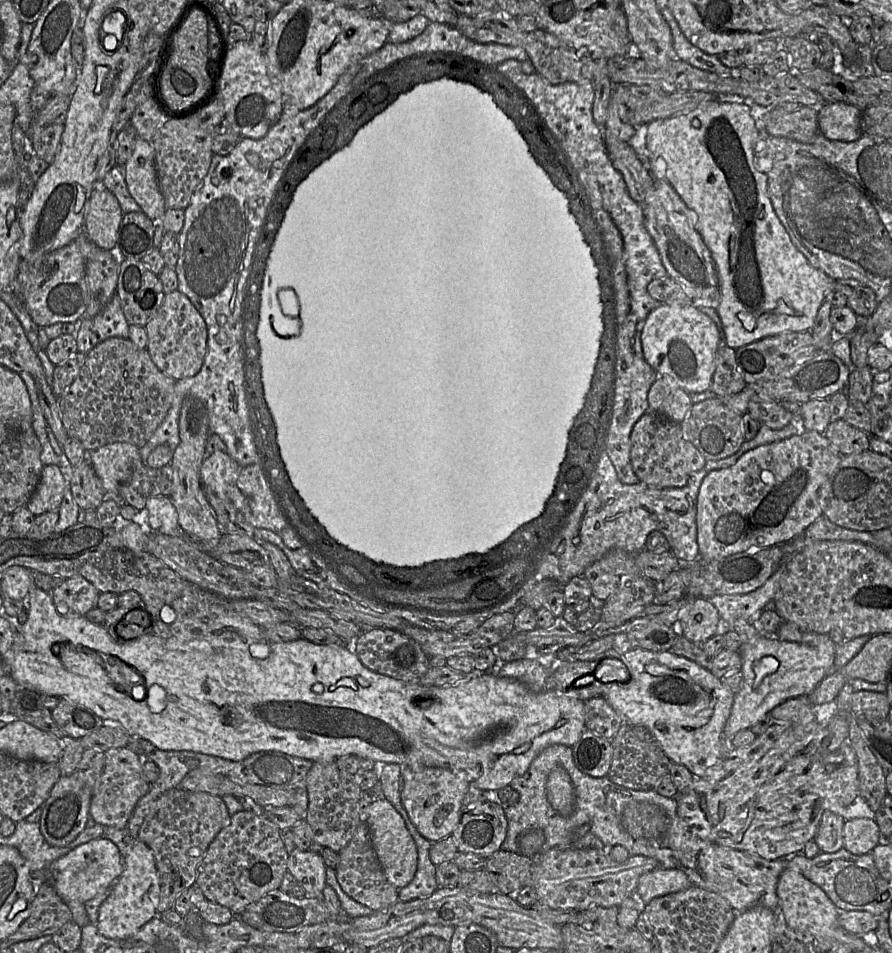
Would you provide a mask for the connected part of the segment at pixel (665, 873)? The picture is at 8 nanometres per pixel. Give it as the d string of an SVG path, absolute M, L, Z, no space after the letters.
M656 868L643 874L637 885L636 897L646 905L652 899L690 888L692 882L679 869Z

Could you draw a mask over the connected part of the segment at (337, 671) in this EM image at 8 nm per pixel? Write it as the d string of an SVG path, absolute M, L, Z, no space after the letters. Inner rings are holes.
M32 582L30 589L29 589L28 604L29 604L28 619L21 627L16 628L16 639L15 639L15 643L13 646L13 663L12 663L12 667L11 667L10 676L16 681L16 683L21 687L31 687L31 688L35 689L36 691L38 691L40 694L48 694L51 696L55 696L59 699L67 699L67 700L71 700L72 702L75 702L77 704L80 704L84 707L92 710L98 717L100 717L104 721L104 724L118 725L118 726L122 727L131 736L133 736L135 738L142 738L142 739L148 740L155 747L157 747L160 750L164 750L164 751L191 751L191 752L196 752L196 753L201 753L201 754L206 754L206 755L224 758L224 759L230 760L230 761L242 761L245 758L249 757L250 755L257 753L257 752L261 752L261 751L277 751L277 752L285 753L285 754L290 755L290 756L308 759L308 760L312 761L313 763L315 763L315 762L334 762L338 758L346 756L346 755L356 755L356 756L360 757L361 759L370 759L370 760L373 760L375 762L381 762L381 763L385 763L385 764L396 763L396 764L399 764L400 766L402 766L403 768L410 768L413 771L421 771L426 767L438 767L438 768L445 768L445 769L450 769L450 770L464 771L467 774L470 783L474 782L478 788L483 789L483 790L498 791L498 790L502 789L503 787L510 785L510 783L512 782L512 780L514 778L522 776L528 770L528 768L529 768L531 762L534 760L534 758L540 752L542 752L545 748L552 746L552 745L556 745L556 744L561 744L564 746L572 747L580 739L582 733L586 730L585 713L584 713L585 701L582 701L580 699L565 695L563 693L564 691L546 690L546 691L541 692L541 693L535 693L535 692L531 691L528 687L526 687L524 684L522 684L521 682L514 680L514 679L510 679L510 678L499 677L495 674L495 672L477 673L477 675L474 678L470 679L469 681L467 681L465 683L455 683L451 686L438 687L438 686L432 686L432 685L424 685L424 684L421 684L420 682L403 682L401 680L397 680L395 678L392 678L392 677L389 677L386 675L381 675L379 673L371 671L370 669L368 669L367 667L365 667L361 663L358 656L354 653L354 651L352 650L352 643L347 643L346 647L345 646L338 646L338 645L319 645L319 644L312 643L304 638L300 638L300 639L290 641L290 642L272 642L272 643L270 643L270 650L271 651L270 651L269 656L265 659L258 659L258 658L251 656L251 654L249 652L249 647L250 647L251 643L249 643L249 644L248 643L241 643L241 642L237 642L236 640L214 641L216 643L217 647L219 647L219 649L204 648L204 649L200 649L200 650L190 650L190 651L184 650L184 649L178 649L178 650L170 649L164 644L165 643L164 640L162 640L160 637L152 635L151 633L143 634L142 636L140 636L134 640L125 641L125 642L117 642L110 637L107 630L101 624L92 623L89 620L87 620L85 616L78 617L78 618L66 618L66 617L59 615L57 613L55 606L54 606L54 603L53 603L53 591L45 591L45 590L37 587L34 584L34 582ZM139 681L143 682L145 689L146 689L146 694L142 700L137 701L137 700L134 700L130 696L130 689L132 686L138 684Z

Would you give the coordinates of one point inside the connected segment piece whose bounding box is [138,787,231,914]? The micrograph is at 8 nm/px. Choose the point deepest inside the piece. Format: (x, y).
(179, 826)

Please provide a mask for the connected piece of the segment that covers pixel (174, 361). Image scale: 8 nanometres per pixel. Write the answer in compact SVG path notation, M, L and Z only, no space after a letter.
M177 290L165 294L163 303L144 328L148 337L146 349L161 372L177 381L201 370L207 347L207 327L186 295Z

